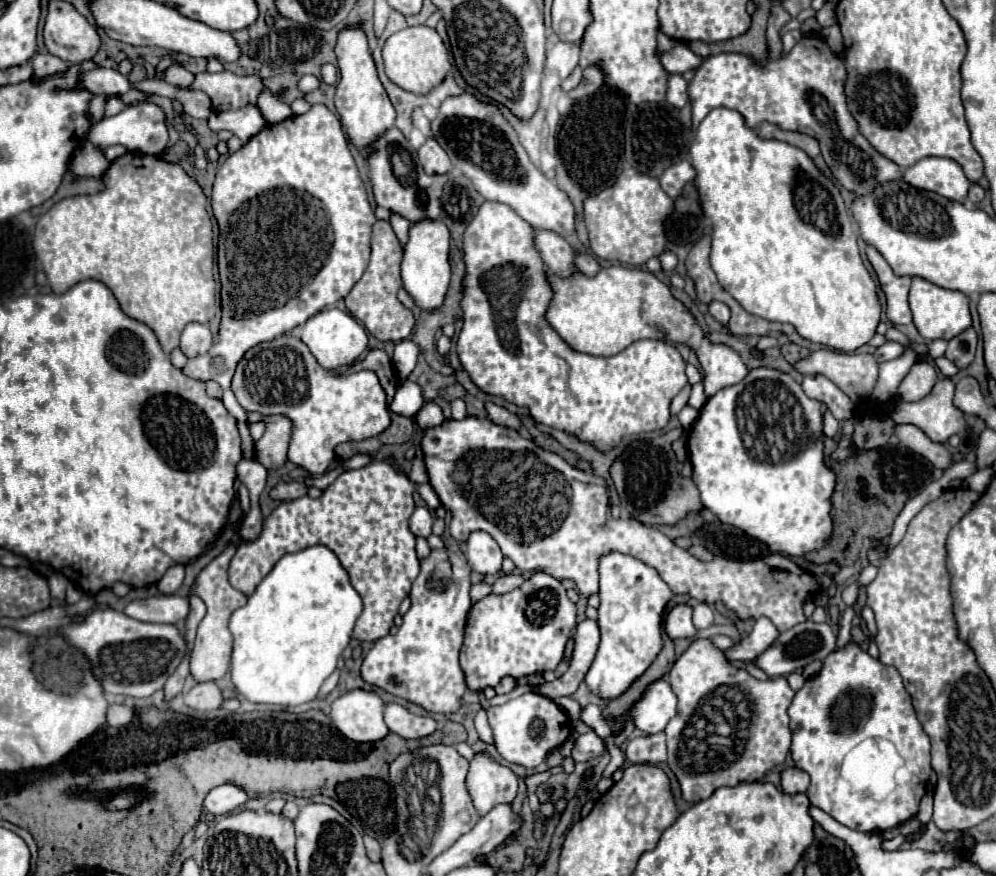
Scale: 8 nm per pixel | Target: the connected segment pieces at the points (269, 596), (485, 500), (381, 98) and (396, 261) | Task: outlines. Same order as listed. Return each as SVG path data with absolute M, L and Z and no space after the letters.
M314 545L298 553L284 555L248 597L248 603L236 609L230 617L230 631L234 635L230 675L236 691L252 703L282 707L316 699L324 679L336 669L342 651L348 647L354 623L362 609L362 599L352 587L350 577L334 551L324 545Z
M448 419L422 437L422 451L430 485L438 489L442 505L454 515L450 535L456 541L464 543L472 531L486 531L520 571L542 569L556 579L572 579L584 597L599 590L598 561L608 553L636 555L644 565L656 569L676 595L690 595L706 605L720 601L742 621L768 617L778 631L806 621L802 605L814 601L822 591L810 571L784 555L754 561L714 557L704 563L676 547L656 527L646 527L634 517L612 519L604 485L566 479L556 463L562 461L556 453L488 419Z
M350 23L338 33L338 43L336 43L336 57L338 57L338 71L340 71L340 81L336 85L334 93L334 105L336 111L340 113L342 123L348 129L348 135L356 143L356 147L366 155L368 153L368 143L376 139L382 131L394 125L396 111L386 95L386 89L382 87L376 71L374 57L368 47L368 37L362 27L362 23Z
M378 219L374 223L372 231L372 255L370 263L362 275L362 279L350 289L346 295L346 307L358 321L364 323L364 327L380 341L402 341L408 339L414 329L414 315L410 309L406 309L396 293L402 287L400 279L400 259L402 259L402 245L392 231L390 223L384 219Z

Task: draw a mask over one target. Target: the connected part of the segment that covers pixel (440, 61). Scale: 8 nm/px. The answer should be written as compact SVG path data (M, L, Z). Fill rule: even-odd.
M426 25L408 27L388 37L382 49L382 57L386 65L386 75L390 77L390 81L394 81L404 91L418 93L418 95L428 95L434 87L438 87L446 79L450 71L448 49L442 37L438 35L436 29L430 29Z

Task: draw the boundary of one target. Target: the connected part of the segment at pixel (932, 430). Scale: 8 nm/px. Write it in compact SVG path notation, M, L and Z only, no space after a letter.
M940 379L934 389L916 403L896 403L892 421L914 423L938 443L946 443L950 435L966 429L966 415L954 405L954 383L950 379Z

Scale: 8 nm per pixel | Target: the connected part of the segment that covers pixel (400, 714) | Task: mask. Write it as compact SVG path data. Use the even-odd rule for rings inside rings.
M390 703L386 705L384 711L384 721L388 725L388 729L404 739L418 739L418 737L426 737L430 733L436 731L436 721L432 717L420 717L420 715L412 715L408 709L404 709L402 705Z

